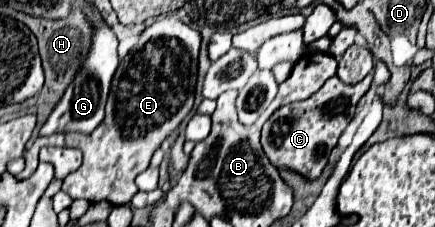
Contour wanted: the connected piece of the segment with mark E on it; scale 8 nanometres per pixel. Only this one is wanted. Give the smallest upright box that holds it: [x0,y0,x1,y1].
[16,18,200,206]

